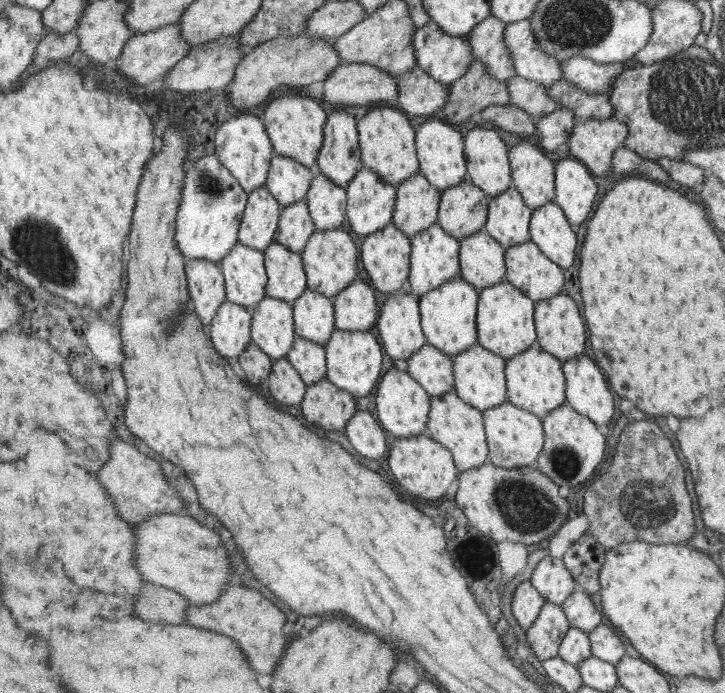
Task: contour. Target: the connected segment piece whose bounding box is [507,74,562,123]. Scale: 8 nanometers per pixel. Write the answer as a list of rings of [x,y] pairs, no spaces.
[[[517,74],[512,79],[508,79],[507,84],[511,104],[525,110],[535,123],[555,109],[562,108],[556,99],[547,94],[545,88],[538,88],[536,83]]]

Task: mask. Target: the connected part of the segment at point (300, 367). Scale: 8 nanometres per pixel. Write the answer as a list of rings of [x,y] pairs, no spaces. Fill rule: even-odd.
[[[298,337],[292,350],[284,358],[297,369],[306,384],[317,383],[326,374],[328,362],[324,362],[324,348],[314,341]]]

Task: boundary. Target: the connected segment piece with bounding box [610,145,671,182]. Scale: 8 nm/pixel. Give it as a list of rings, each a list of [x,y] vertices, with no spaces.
[[[626,145],[614,151],[612,159],[612,172],[610,177],[628,177],[628,174],[647,176],[648,179],[658,179],[662,182],[671,182],[669,174],[664,170],[660,161],[651,159],[645,161],[639,154],[630,150]]]

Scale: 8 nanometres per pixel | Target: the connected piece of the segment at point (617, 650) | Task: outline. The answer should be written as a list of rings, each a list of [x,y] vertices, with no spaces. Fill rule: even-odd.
[[[606,621],[601,622],[592,632],[589,632],[591,655],[616,665],[626,654],[620,636],[614,632],[614,626]]]

